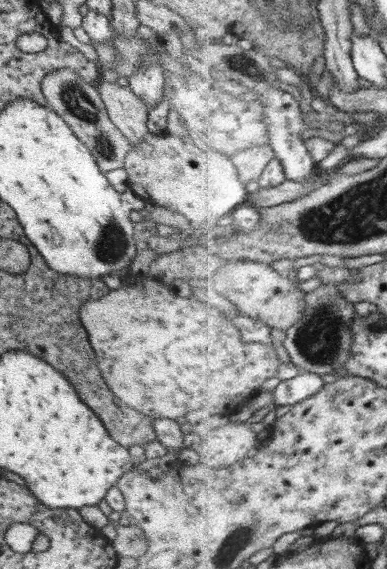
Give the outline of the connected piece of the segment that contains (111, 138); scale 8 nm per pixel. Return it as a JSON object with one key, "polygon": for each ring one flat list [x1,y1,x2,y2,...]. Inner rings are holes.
{"polygon":[[59,68,45,74,40,90,54,111,71,128,73,135,91,152,97,167,104,173,124,164,125,154,130,150,128,139,111,123,98,91,84,82,75,70]]}

